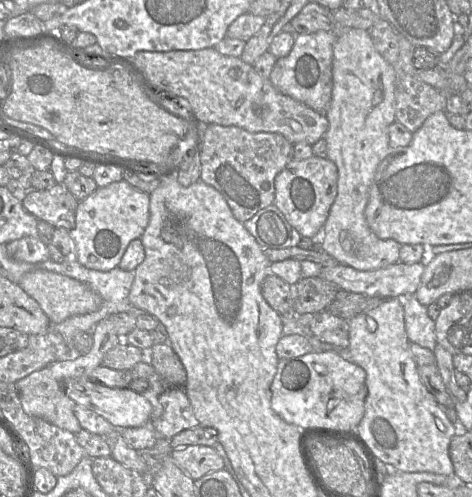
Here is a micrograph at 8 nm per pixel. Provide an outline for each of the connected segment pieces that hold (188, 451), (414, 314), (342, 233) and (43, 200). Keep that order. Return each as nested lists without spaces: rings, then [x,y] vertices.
[[[186,446],[172,450],[171,457],[193,481],[206,474],[224,469],[224,461],[210,446]]]
[[[415,295],[403,300],[405,328],[410,343],[434,352],[437,344],[435,321],[428,316],[427,306],[422,305]]]
[[[359,28],[344,29],[333,46],[333,90],[331,105],[326,112],[329,128],[323,139],[327,144],[327,156],[338,169],[338,192],[328,218],[323,226],[325,238],[322,250],[338,263],[359,271],[377,270],[396,264],[400,259],[401,244],[393,239],[380,239],[369,228],[365,208],[369,200],[380,163],[391,153],[389,127],[395,117],[395,71],[376,50],[370,31]]]
[[[60,183],[46,190],[28,191],[22,201],[24,209],[38,220],[68,231],[75,227],[78,203],[78,199]]]

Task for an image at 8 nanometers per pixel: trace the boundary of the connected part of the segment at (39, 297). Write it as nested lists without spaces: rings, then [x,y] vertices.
[[[35,269],[24,274],[19,286],[38,302],[51,324],[61,323],[72,316],[94,312],[102,305],[101,296],[88,284],[43,269]]]

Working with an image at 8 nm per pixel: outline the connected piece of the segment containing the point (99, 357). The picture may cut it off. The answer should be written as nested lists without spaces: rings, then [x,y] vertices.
[[[109,317],[93,327],[93,340],[93,346],[88,353],[75,359],[53,362],[15,382],[22,408],[26,414],[46,420],[73,434],[82,429],[73,412],[76,403],[63,390],[63,380],[66,378],[90,378],[92,370],[102,365],[106,352],[119,344],[119,336]]]

